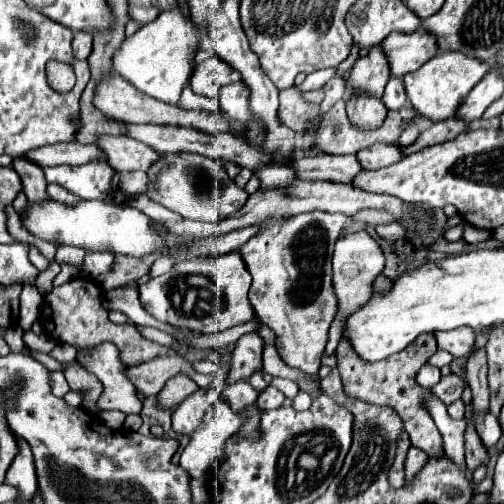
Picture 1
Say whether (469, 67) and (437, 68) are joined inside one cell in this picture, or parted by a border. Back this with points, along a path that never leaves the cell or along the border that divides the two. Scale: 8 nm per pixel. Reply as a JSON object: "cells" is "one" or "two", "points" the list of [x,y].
{"cells":"one","points":[[446,64]]}

